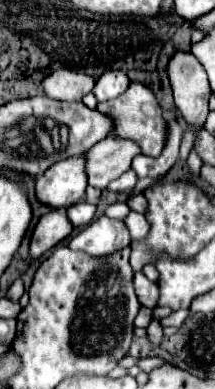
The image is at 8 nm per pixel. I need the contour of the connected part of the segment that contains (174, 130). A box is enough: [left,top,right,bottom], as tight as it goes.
[131,120,183,178]

